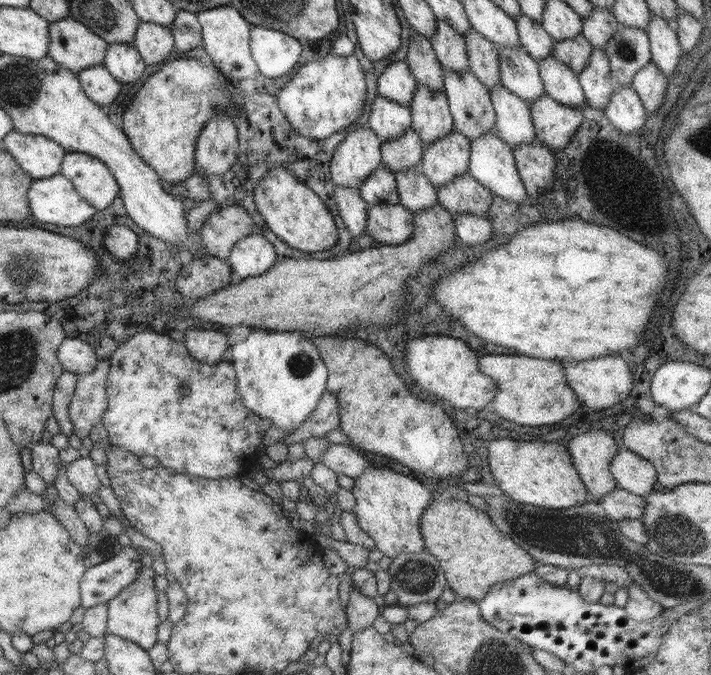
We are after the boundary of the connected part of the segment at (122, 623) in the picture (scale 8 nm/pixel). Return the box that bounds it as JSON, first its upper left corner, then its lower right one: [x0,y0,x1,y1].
[107,552,160,651]

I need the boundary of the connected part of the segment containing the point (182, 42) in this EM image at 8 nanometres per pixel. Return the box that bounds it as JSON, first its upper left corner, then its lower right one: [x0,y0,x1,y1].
[170,11,203,52]

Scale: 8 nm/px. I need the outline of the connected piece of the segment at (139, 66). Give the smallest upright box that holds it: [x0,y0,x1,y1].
[104,43,147,83]

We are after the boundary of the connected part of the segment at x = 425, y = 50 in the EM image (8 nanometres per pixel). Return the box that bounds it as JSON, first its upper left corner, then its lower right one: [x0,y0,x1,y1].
[406,29,445,91]

